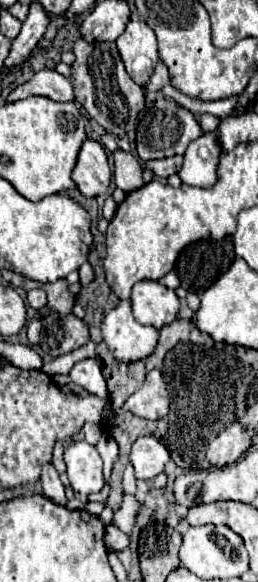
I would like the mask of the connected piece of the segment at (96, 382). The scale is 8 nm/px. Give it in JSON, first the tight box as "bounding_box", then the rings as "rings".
{"bounding_box":[54,358,108,398],"rings":[[[94,358],[76,362],[68,374],[56,374],[54,380],[56,380],[56,384],[78,384],[86,392],[92,392],[102,398],[108,396],[106,380],[102,376],[100,364]]]}

